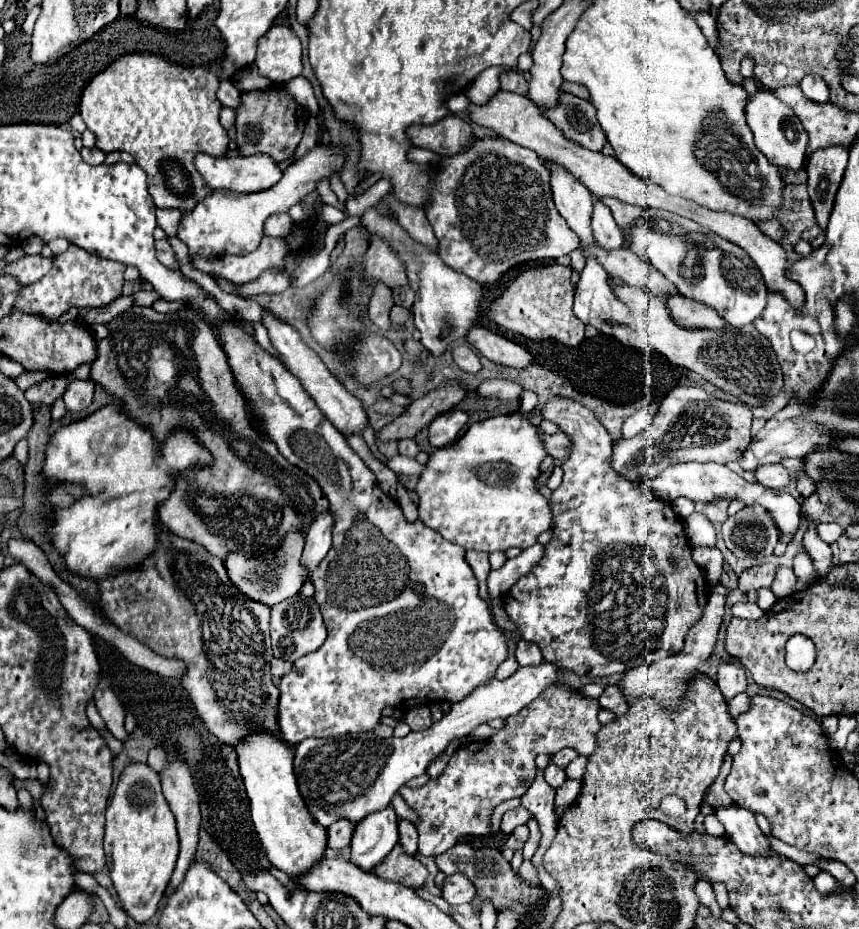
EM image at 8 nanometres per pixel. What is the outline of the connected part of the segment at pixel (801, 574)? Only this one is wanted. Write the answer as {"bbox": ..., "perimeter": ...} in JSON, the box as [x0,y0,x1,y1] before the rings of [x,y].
{"bbox":[794,551,814,581],"perimeter":[[[802,551],[802,553],[794,559],[794,573],[796,573],[796,577],[802,579],[802,581],[808,581],[808,579],[812,577],[812,571],[814,571],[812,559],[808,557],[806,551]]]}

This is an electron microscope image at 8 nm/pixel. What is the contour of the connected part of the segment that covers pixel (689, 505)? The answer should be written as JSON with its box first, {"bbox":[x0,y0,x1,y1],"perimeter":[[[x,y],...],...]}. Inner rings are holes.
{"bbox":[672,499,695,517],"perimeter":[[[676,499],[674,503],[672,503],[672,507],[674,507],[674,511],[676,511],[676,515],[678,517],[686,517],[686,515],[690,515],[692,511],[695,510],[695,504],[689,499]]]}

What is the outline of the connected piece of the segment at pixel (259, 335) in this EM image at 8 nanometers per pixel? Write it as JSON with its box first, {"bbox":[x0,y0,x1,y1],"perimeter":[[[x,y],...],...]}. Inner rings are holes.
{"bbox":[254,325,280,359],"perimeter":[[[254,325],[254,331],[256,331],[256,335],[254,335],[254,339],[258,341],[258,345],[262,347],[262,349],[266,349],[268,353],[272,353],[276,359],[280,359],[280,355],[276,355],[276,349],[272,347],[272,343],[270,343],[270,339],[268,339],[268,331],[266,331],[266,327],[264,325]]]}

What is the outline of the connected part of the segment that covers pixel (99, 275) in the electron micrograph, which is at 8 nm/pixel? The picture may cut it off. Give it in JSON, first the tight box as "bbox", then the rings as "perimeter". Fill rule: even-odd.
{"bbox":[14,245,124,323],"perimeter":[[[70,245],[64,253],[54,257],[52,271],[44,275],[44,279],[24,285],[20,289],[20,295],[16,297],[14,311],[40,315],[44,321],[54,323],[60,315],[68,313],[72,307],[82,309],[100,309],[110,305],[114,299],[122,295],[124,285],[124,263],[112,263],[108,259],[100,259],[76,245]]]}

